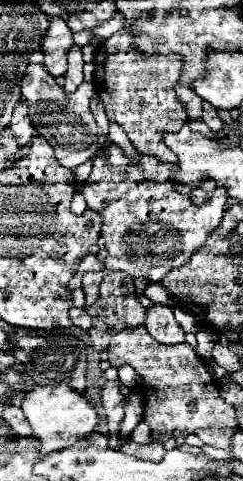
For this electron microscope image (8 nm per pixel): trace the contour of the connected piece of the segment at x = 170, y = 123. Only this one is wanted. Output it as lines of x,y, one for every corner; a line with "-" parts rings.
123,29
117,31
95,51
95,91
105,105
107,117
117,121
129,135
129,141
137,151
153,155
161,161
175,163
175,155
163,143
163,133
175,133
187,121
187,111
175,99
175,83
183,59
179,55
155,55
149,59
139,57
137,51
131,51
131,35

